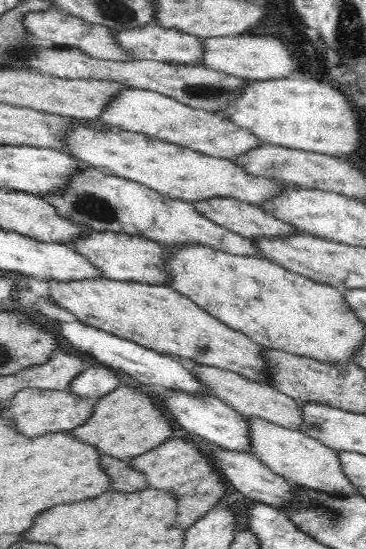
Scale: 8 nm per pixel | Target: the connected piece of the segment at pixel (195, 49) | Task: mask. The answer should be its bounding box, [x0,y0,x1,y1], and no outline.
[115,24,205,64]

